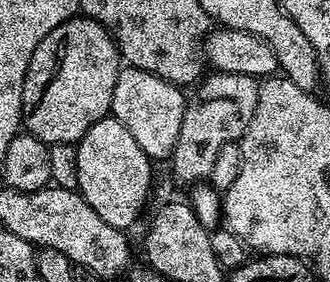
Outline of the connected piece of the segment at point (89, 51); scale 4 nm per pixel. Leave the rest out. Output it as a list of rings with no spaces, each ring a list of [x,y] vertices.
[[[74,17],[63,21],[63,25],[55,25],[43,41],[31,53],[31,65],[27,65],[27,73],[23,81],[23,97],[21,98],[21,122],[24,130],[45,143],[72,143],[82,139],[95,125],[95,121],[106,118],[113,110],[113,94],[115,81],[123,70],[121,54],[117,52],[114,41],[107,28],[94,19]]]

